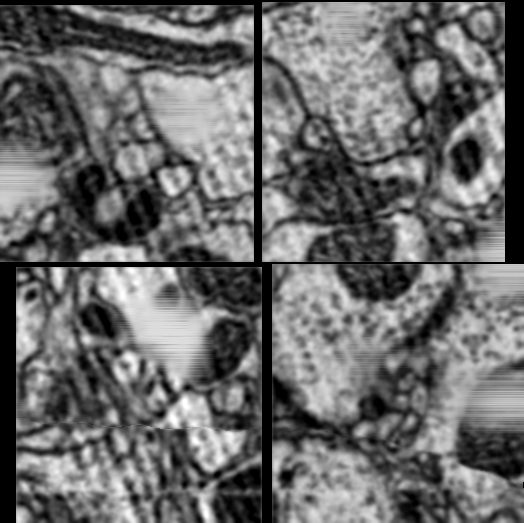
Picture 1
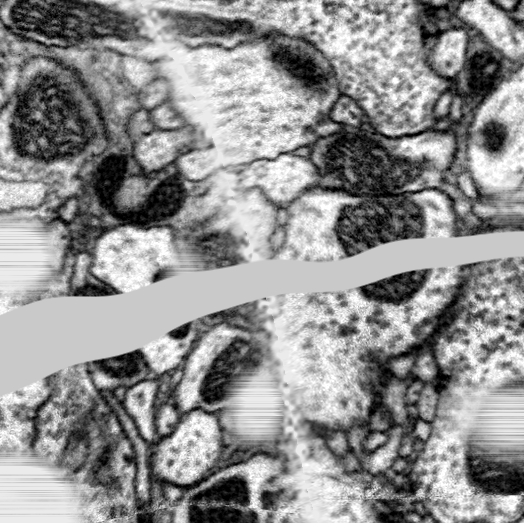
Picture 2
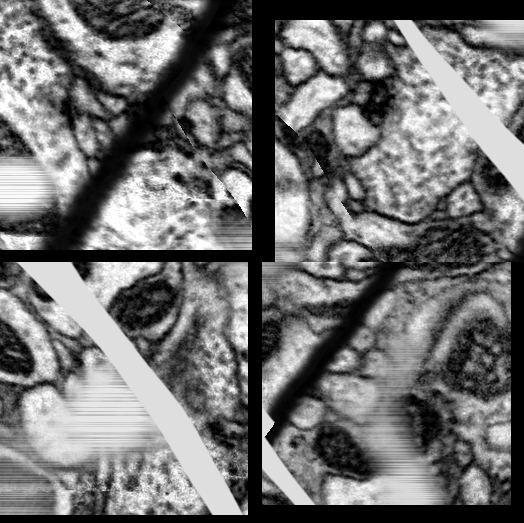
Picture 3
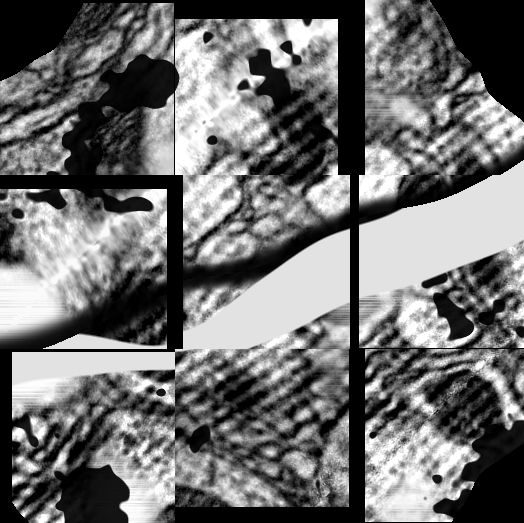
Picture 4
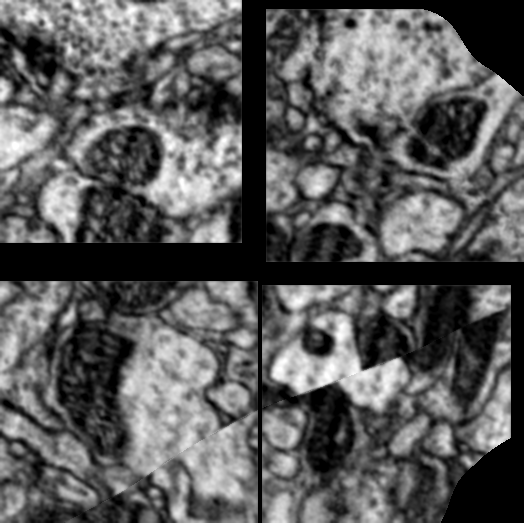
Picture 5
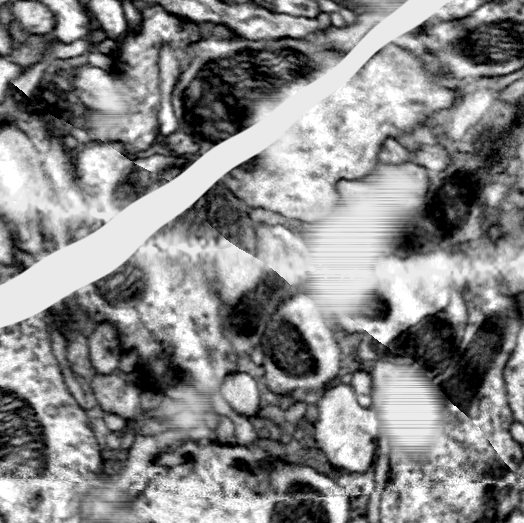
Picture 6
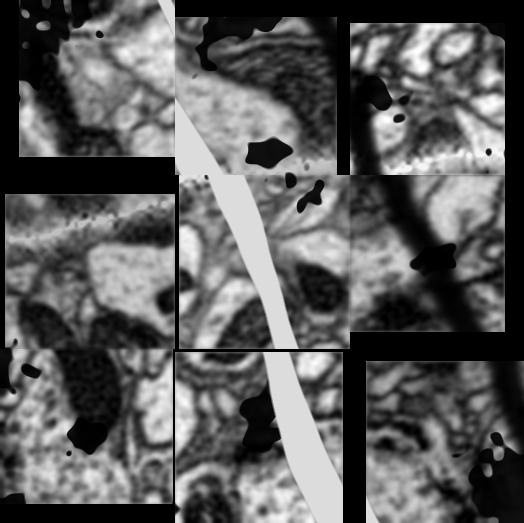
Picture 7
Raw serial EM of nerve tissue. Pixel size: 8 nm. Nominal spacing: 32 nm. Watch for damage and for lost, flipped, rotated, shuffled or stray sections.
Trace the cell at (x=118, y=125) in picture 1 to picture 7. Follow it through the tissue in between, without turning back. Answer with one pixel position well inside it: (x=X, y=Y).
(x=125, y=119)

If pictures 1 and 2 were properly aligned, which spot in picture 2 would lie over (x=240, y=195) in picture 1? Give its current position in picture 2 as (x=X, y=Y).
(x=253, y=159)

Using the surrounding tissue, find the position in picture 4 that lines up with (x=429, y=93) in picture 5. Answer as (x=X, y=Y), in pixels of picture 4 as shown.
(x=452, y=445)

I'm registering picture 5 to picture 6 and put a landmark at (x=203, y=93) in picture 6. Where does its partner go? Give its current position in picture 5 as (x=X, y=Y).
(x=74, y=361)

